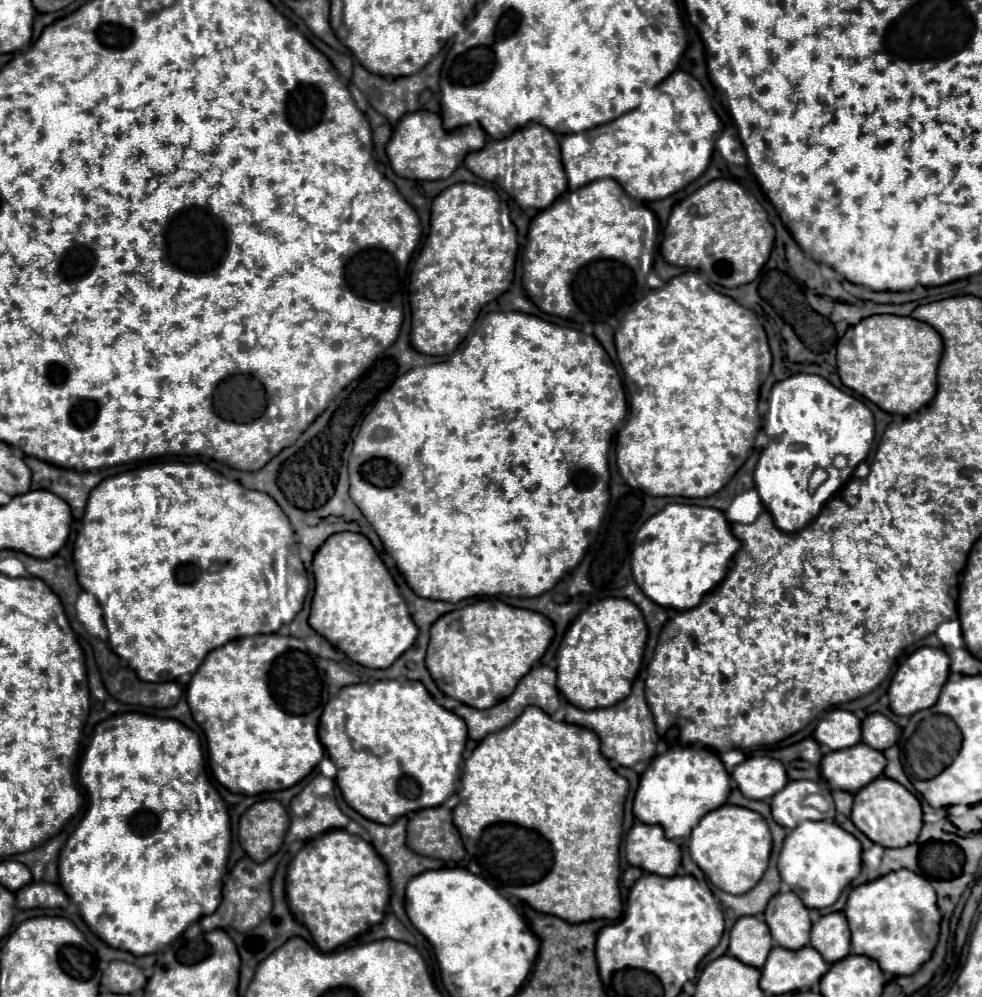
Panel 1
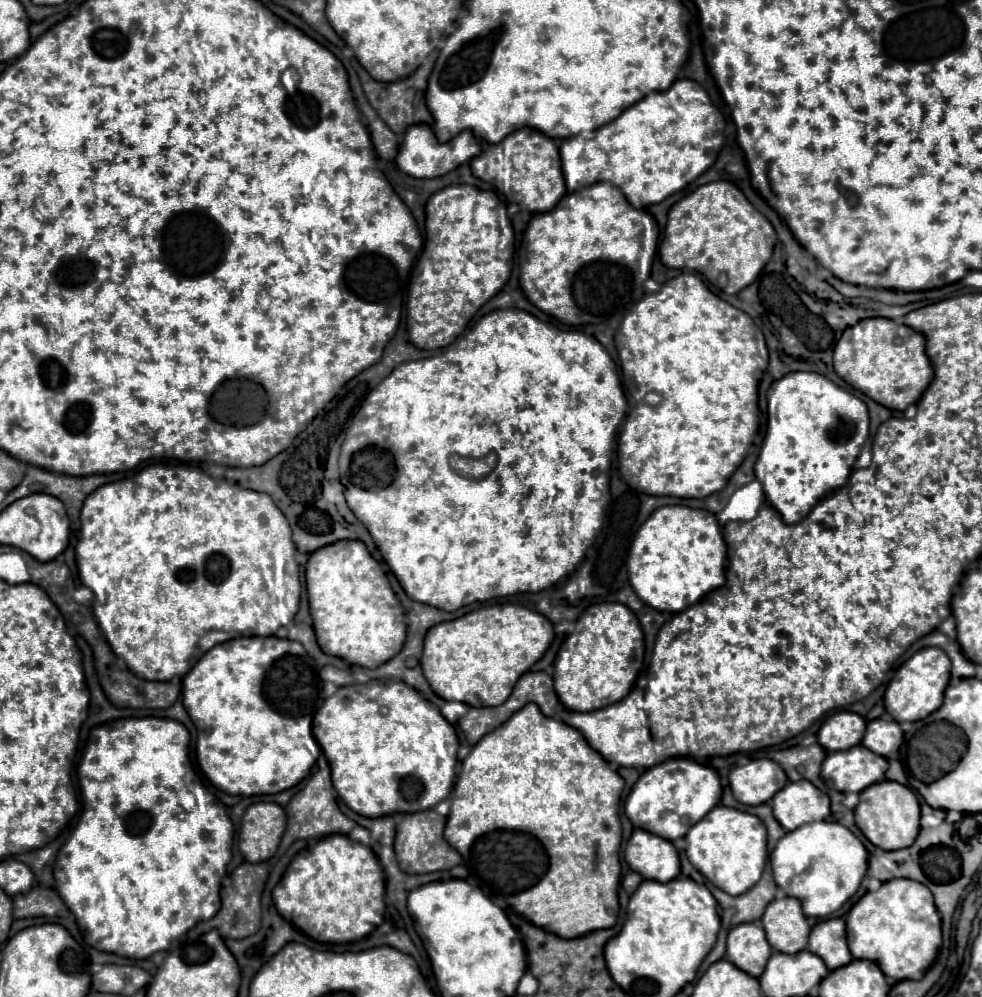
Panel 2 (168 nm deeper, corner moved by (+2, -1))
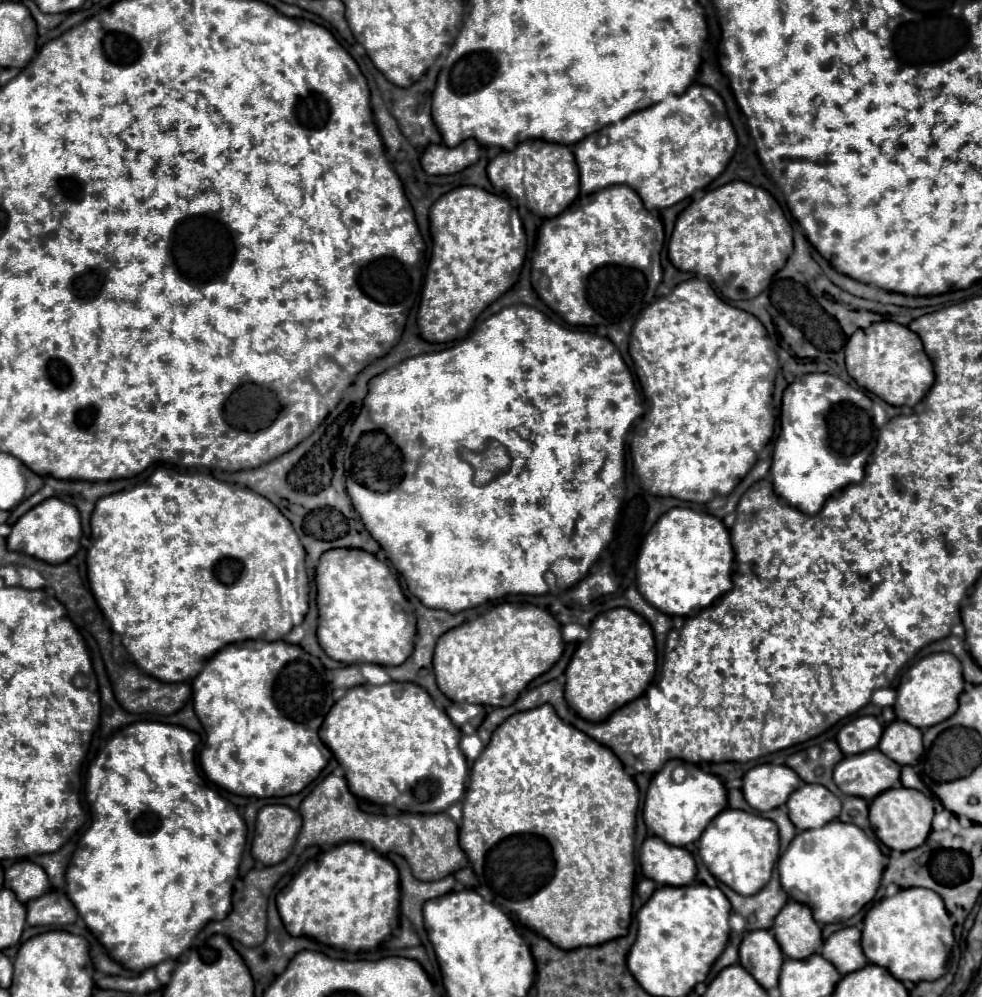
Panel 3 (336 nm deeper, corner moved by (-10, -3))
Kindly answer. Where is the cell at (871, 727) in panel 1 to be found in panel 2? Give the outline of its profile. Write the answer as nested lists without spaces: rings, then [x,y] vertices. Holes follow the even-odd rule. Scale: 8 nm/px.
[[[875,719],[867,723],[863,745],[881,757],[889,757],[903,743],[903,731],[895,721]]]

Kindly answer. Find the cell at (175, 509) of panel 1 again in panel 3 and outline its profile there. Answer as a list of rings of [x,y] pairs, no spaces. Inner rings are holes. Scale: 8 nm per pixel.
[[[167,467],[158,468],[145,482],[119,491],[107,497],[101,497],[95,505],[91,515],[91,537],[93,545],[87,553],[87,567],[89,567],[89,585],[95,595],[99,609],[111,621],[111,629],[121,635],[121,643],[127,653],[135,659],[137,667],[151,677],[165,681],[165,683],[179,683],[195,677],[203,663],[217,653],[227,643],[247,641],[247,639],[265,639],[265,641],[279,641],[283,639],[293,627],[301,625],[309,611],[309,577],[305,571],[305,549],[291,525],[291,521],[263,495],[241,489],[237,485],[225,483],[215,479],[213,475],[203,475],[198,471],[175,471]]]

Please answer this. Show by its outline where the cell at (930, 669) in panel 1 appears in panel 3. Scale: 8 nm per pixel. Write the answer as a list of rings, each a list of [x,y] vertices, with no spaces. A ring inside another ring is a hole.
[[[931,653],[903,673],[893,709],[897,713],[897,719],[903,719],[919,729],[931,727],[949,719],[957,711],[957,697],[961,691],[963,673],[957,657],[951,653]]]

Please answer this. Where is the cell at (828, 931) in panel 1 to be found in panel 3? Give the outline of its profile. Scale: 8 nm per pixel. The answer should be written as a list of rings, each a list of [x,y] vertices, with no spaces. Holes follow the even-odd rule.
[[[843,927],[835,931],[829,939],[825,939],[821,955],[827,961],[835,963],[835,969],[841,975],[847,975],[867,965],[861,949],[861,931],[857,927]]]

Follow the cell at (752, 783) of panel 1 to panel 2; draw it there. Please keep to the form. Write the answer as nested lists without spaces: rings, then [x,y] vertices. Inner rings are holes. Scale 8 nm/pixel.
[[[751,759],[747,765],[737,765],[731,769],[729,773],[729,783],[731,783],[731,791],[733,797],[743,803],[743,805],[761,805],[771,801],[771,797],[783,789],[783,785],[787,785],[787,775],[785,771],[771,759]]]

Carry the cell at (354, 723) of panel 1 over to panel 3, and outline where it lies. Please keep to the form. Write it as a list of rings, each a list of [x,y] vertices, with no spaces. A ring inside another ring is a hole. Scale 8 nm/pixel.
[[[391,681],[385,685],[359,685],[349,689],[327,713],[319,737],[337,757],[345,771],[349,791],[355,797],[377,805],[393,805],[409,813],[441,813],[461,801],[465,793],[469,767],[461,749],[461,729],[443,709],[435,707],[429,693],[415,683]]]

